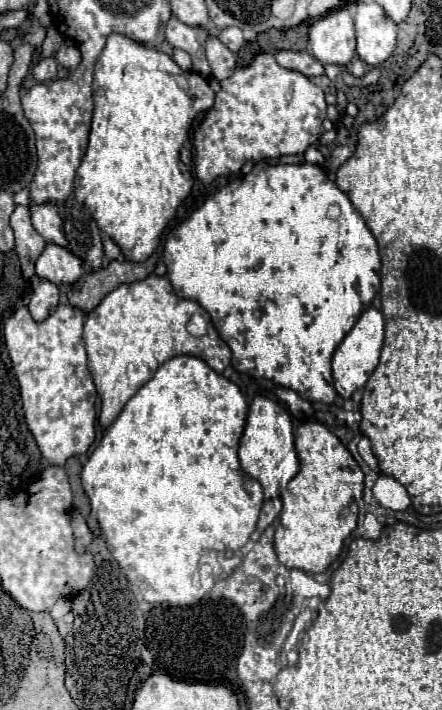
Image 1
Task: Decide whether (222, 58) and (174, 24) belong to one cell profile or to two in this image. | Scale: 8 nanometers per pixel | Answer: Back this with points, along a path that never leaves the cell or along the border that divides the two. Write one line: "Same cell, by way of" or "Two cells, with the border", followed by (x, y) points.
Two cells, with the border (211, 34), (206, 44), (206, 58), (209, 62), (212, 71), (212, 76)

